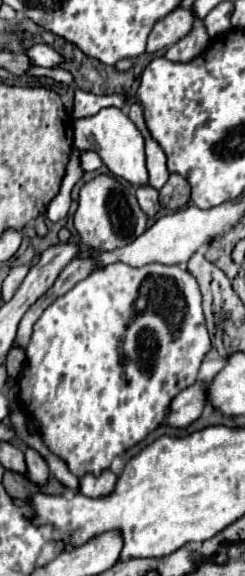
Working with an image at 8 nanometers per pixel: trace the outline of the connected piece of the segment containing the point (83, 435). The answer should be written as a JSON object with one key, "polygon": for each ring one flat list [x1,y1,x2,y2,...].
{"polygon":[[113,263,103,269,93,271,87,279,79,281,67,295,63,295,55,303,51,303,51,307,47,307,43,311,43,315,39,317,39,321,35,323,33,337,27,347,27,359,25,359,25,365,21,371,21,379,19,379,21,407,39,427,41,439,45,441,45,445,69,465,71,473,75,473,77,477,83,477,85,473,99,475,103,469,107,469,111,465,111,461,117,455,121,455,123,451,127,451,133,445,137,445,139,441,143,441,153,429,157,429,163,423,163,419,167,417,167,403,171,403,171,399,179,391,187,389,189,385,193,385,197,381,199,365,209,349,211,349,211,339,209,339,205,319,203,319,199,285,197,285,195,277,183,265,149,263,143,267,131,267,125,263]]}

